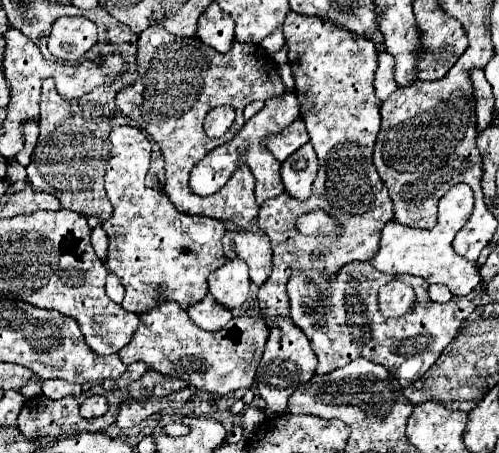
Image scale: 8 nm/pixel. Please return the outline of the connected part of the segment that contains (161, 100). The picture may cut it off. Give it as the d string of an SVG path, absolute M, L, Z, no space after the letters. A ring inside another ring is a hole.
M149 26L149 30L143 30L143 34L139 36L137 62L139 62L139 80L133 86L129 86L117 94L117 106L125 116L133 118L137 122L137 126L143 128L159 144L161 154L165 158L165 188L163 188L165 194L175 204L175 208L183 214L209 216L209 218L217 218L223 222L231 222L237 228L245 228L259 212L259 206L253 196L255 178L249 172L249 168L239 168L219 192L215 192L213 196L203 196L203 198L193 194L193 190L189 188L189 174L191 174L193 166L197 166L197 162L203 156L207 156L213 148L229 142L243 128L243 108L249 102L269 100L269 98L285 92L285 84L281 82L281 76L277 74L277 64L273 62L271 54L267 54L259 44L241 44L241 42L233 42L231 52L221 54L221 52L205 46L199 38L177 38L173 34L167 34L161 26ZM223 104L233 106L237 112L237 118L223 138L211 140L205 136L203 120L209 110L213 110L215 106L223 106Z

